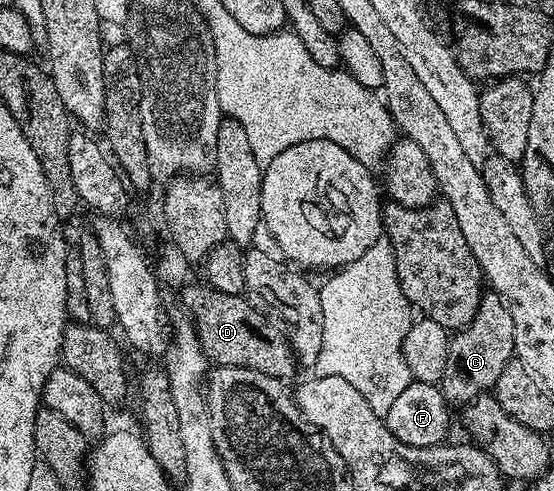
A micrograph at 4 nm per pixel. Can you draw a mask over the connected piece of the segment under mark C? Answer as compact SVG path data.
M494 292L484 293L479 301L477 316L465 329L458 331L448 344L448 359L441 381L441 389L448 403L470 404L481 394L494 391L497 376L505 372L505 364L515 358L513 344L513 316L499 295Z

